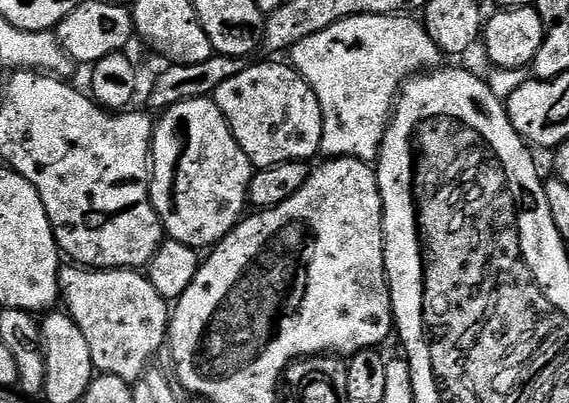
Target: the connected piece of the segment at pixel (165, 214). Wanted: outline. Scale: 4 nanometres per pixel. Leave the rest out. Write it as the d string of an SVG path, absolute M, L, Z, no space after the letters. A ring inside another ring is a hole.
M209 97L181 101L156 118L149 171L149 201L159 215L164 232L172 240L187 243L198 251L204 250L204 245L216 246L242 220L247 209L249 181L254 172L253 164L247 155L243 155L235 135L229 130L227 119L219 111L216 101Z

